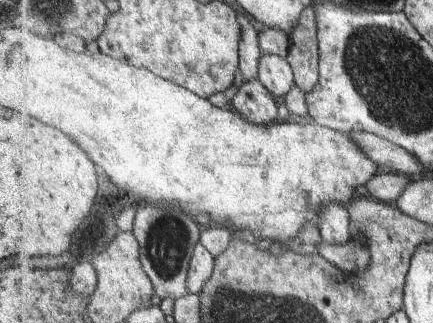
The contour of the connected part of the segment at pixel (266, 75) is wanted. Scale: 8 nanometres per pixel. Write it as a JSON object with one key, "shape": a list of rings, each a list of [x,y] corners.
{"shape":[[[263,54],[258,68],[258,76],[274,95],[285,95],[295,83],[294,71],[288,56]]]}

